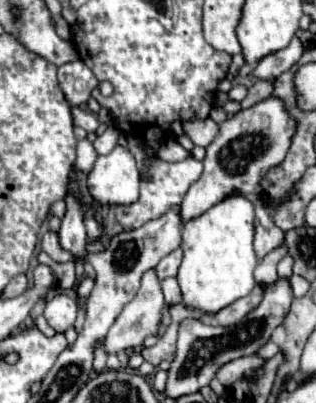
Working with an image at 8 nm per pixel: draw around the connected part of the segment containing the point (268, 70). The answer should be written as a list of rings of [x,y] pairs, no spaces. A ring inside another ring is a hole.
[[[293,37],[289,45],[277,53],[269,53],[269,57],[263,57],[257,67],[253,69],[253,77],[257,79],[275,79],[279,77],[283,71],[287,71],[295,61],[299,61],[300,41],[296,41]]]

